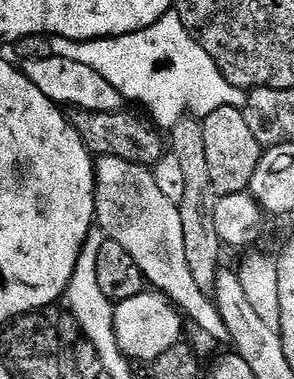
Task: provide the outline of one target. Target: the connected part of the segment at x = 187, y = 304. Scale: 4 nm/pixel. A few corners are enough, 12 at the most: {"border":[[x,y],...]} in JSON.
{"border":[[94,161],[95,218],[144,281],[226,341],[154,171]]}

